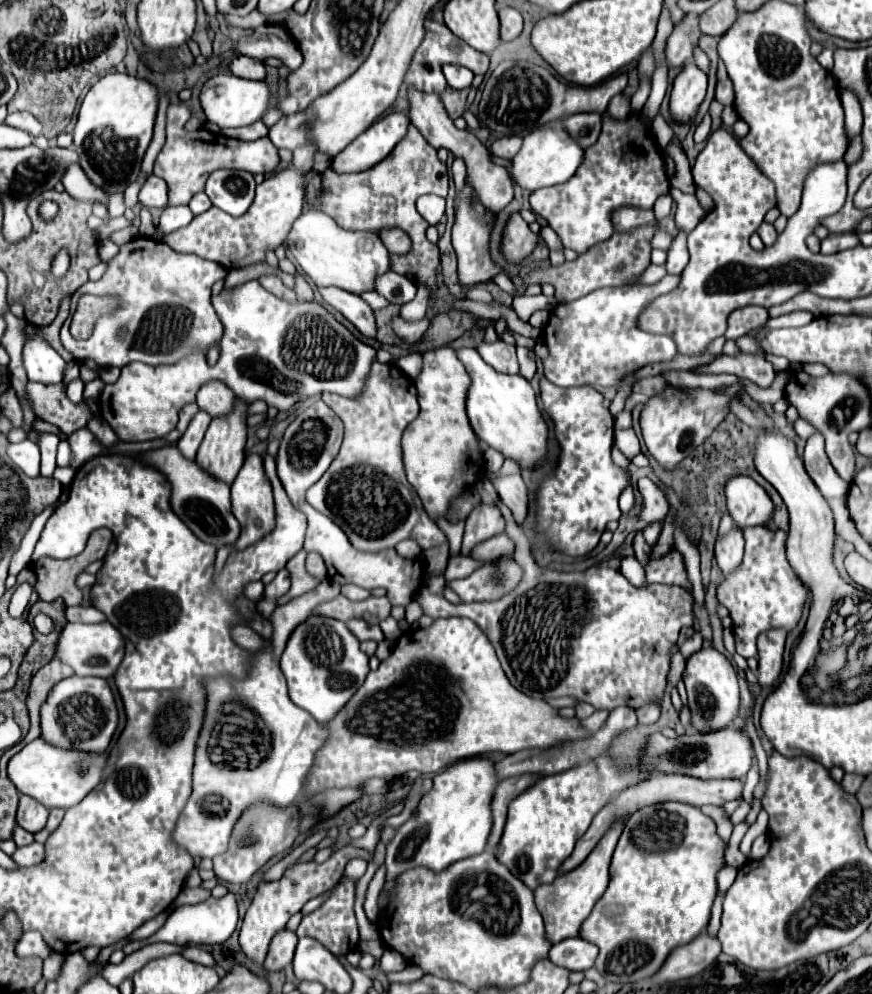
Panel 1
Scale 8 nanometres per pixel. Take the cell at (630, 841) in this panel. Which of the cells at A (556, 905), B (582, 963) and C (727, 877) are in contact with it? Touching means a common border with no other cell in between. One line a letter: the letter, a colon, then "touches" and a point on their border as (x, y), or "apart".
A: touches (608, 881)
B: touches (593, 945)
C: touches (716, 875)

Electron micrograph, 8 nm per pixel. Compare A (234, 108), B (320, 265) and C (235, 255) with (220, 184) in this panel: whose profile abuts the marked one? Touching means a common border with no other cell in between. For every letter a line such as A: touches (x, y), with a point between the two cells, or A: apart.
A: apart
B: apart
C: touches (240, 215)

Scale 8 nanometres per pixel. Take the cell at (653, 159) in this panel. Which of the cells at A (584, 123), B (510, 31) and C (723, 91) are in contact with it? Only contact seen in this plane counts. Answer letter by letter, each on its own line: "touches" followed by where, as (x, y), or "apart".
A: touches (599, 134)
B: apart
C: apart

